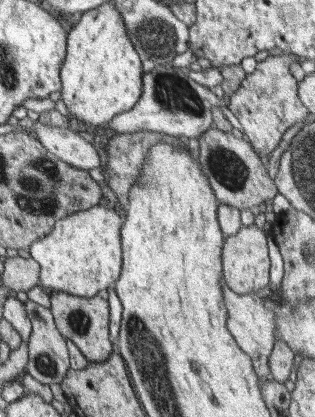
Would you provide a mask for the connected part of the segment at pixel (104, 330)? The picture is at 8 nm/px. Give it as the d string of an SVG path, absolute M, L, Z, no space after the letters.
M64 291L50 292L50 310L53 314L57 331L62 337L72 340L81 353L93 362L105 362L112 352L112 344L108 338L108 318L110 318L109 302L100 295L92 298L72 296Z

